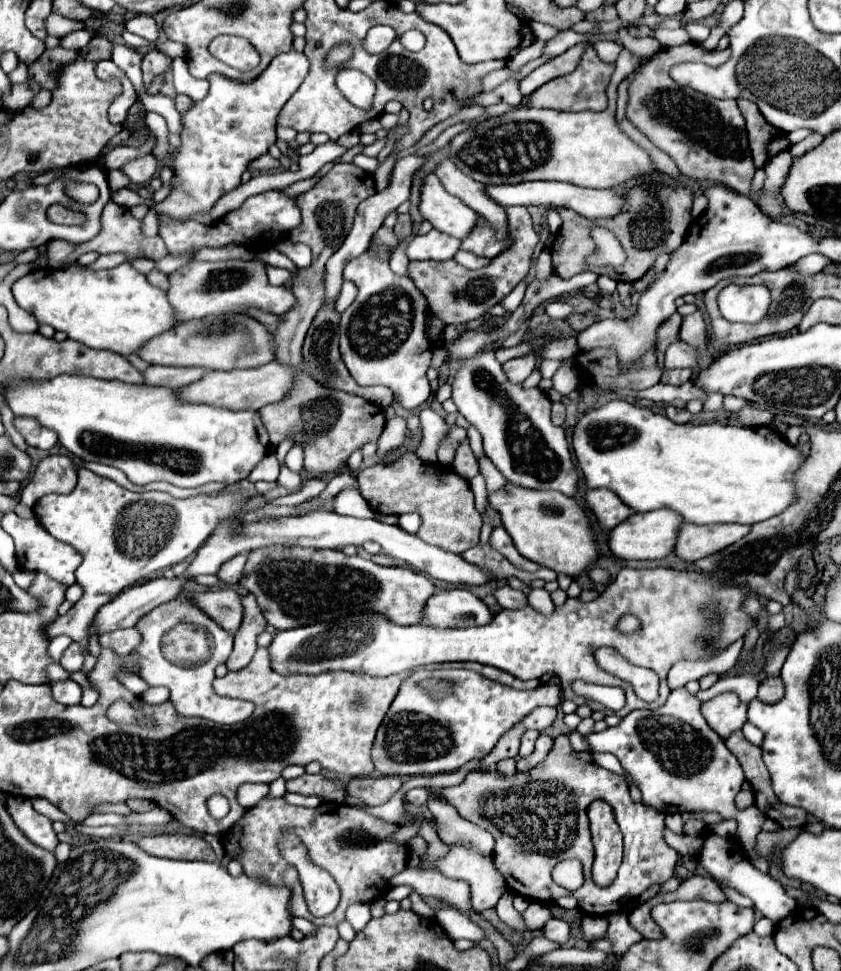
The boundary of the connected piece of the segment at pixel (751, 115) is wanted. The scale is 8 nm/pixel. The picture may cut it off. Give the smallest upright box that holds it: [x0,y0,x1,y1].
[737,99,791,169]

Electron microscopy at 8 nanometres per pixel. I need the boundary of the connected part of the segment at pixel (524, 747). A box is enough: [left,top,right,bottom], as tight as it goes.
[519,731,539,757]

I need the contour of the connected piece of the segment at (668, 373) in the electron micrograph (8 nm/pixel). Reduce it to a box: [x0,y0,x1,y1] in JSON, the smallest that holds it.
[661,369,693,385]

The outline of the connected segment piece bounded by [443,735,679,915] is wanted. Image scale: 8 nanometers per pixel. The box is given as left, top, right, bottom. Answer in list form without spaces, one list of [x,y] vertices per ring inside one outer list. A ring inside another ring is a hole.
[[[557,737],[553,753],[527,773],[503,777],[497,771],[471,771],[457,787],[443,789],[443,795],[457,807],[459,815],[495,837],[493,863],[497,871],[511,879],[507,885],[515,893],[541,903],[551,903],[565,895],[565,889],[551,879],[553,867],[563,859],[579,859],[585,871],[585,885],[575,891],[579,909],[587,915],[607,915],[617,911],[617,903],[635,901],[651,885],[661,885],[675,875],[679,853],[663,839],[665,815],[647,805],[637,805],[629,797],[625,779],[599,765],[577,761],[569,755],[571,745],[567,737]],[[595,801],[607,801],[615,811],[615,821],[625,839],[625,855],[615,881],[609,887],[599,887],[591,879],[593,843],[589,831],[587,807]]]

